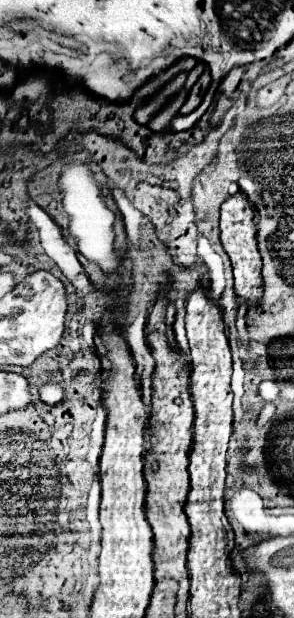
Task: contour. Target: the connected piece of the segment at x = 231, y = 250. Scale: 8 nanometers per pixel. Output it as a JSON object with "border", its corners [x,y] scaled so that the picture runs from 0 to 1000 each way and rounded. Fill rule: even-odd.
{"border":[[[803,309],[796,316],[782,316],[755,335],[748,335],[748,387],[762,396],[762,406],[776,409],[782,422],[789,422],[789,435],[796,435],[796,468],[810,484],[830,481],[844,487],[844,497],[871,494],[884,477],[891,477],[891,448],[884,448],[884,435],[891,435],[891,419],[878,409],[878,390],[871,390],[871,361],[864,361],[864,338],[844,325],[844,319],[823,309]]]}

